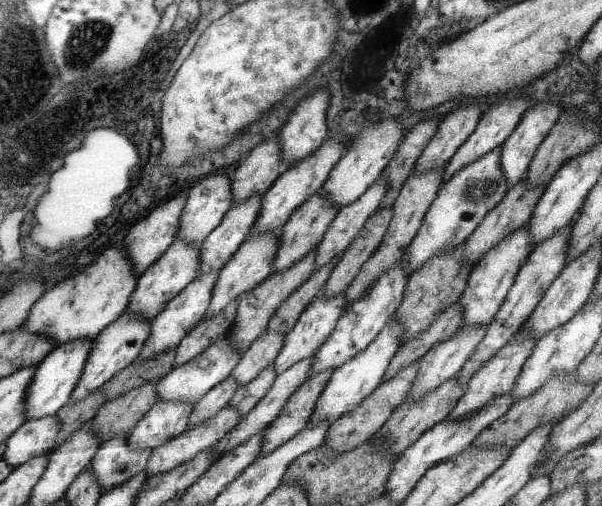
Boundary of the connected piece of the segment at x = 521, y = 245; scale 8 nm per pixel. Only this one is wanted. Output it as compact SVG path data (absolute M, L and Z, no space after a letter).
M528 224L518 227L513 233L510 233L499 246L485 253L485 257L475 263L472 272L469 275L467 289L463 291L459 299L459 306L463 308L463 325L467 326L489 326L497 311L500 311L501 305L505 302L515 277L519 269L526 263L531 253L530 235L528 234Z

